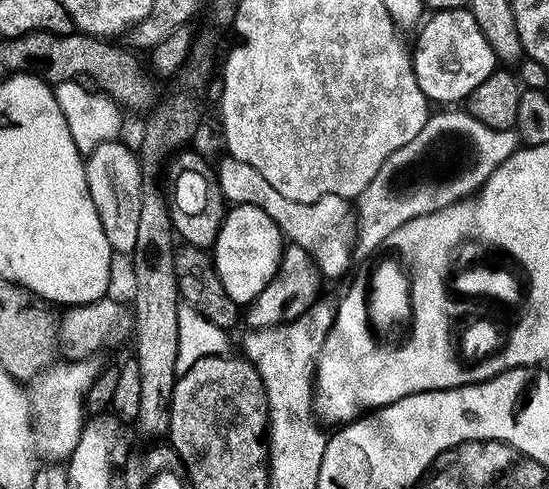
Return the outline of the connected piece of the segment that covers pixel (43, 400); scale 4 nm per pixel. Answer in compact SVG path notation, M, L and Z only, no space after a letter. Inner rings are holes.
M63 360L39 372L28 386L29 406L32 410L33 433L39 453L72 453L78 445L86 421L86 398L93 379L86 378L87 363L82 360Z

